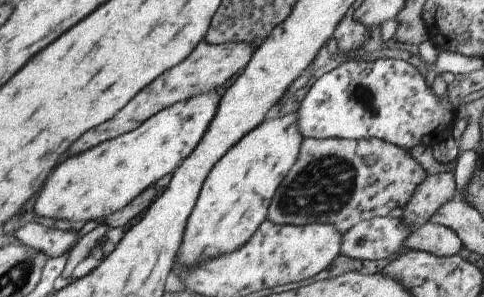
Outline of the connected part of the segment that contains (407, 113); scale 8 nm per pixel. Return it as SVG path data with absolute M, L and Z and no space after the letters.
M394 58L378 59L377 61L351 60L342 63L340 66L314 81L297 110L297 126L299 134L303 138L348 138L353 140L362 138L378 138L384 141L389 141L390 143L395 143L397 146L406 149L406 151L410 151L417 144L426 145L427 148L431 148L433 143L440 142L450 136L451 130L457 120L458 112L459 111L449 100L448 95L446 98L442 99L436 97L436 94L433 92L433 88L428 87L426 84L425 77L407 61Z

